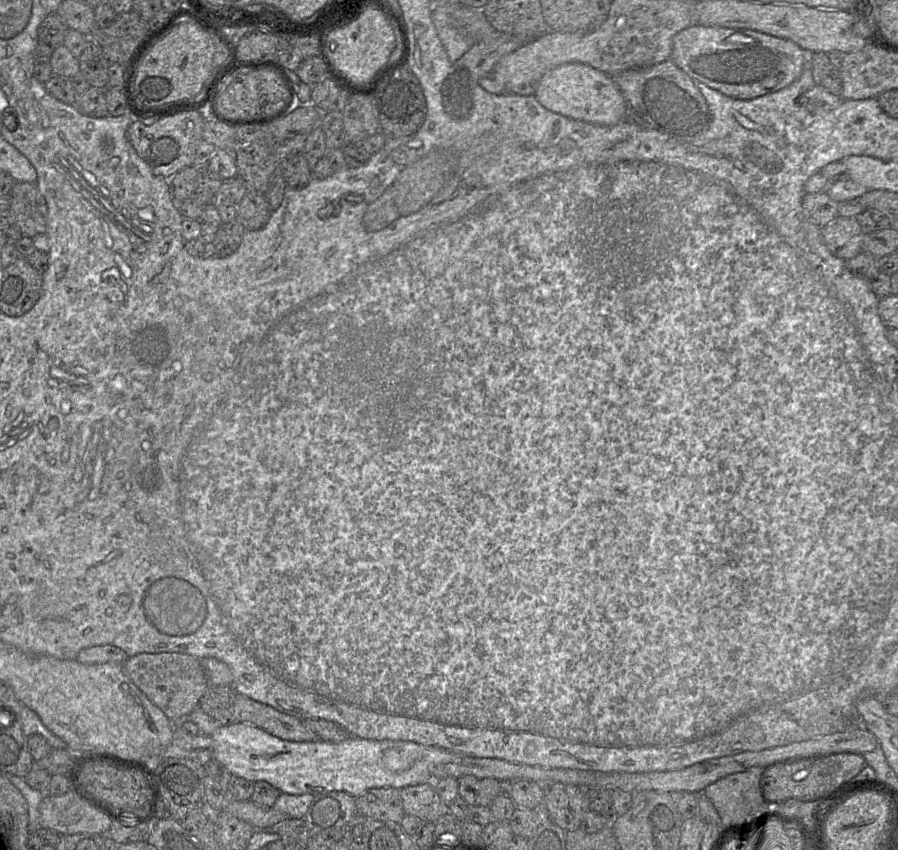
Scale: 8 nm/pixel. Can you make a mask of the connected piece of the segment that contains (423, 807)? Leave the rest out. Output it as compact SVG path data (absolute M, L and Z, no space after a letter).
M434 783L412 785L400 789L406 815L413 815L422 822L435 823L447 813L447 805L439 798Z

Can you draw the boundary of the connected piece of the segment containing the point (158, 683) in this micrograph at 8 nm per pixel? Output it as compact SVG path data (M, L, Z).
M177 652L140 653L123 664L131 681L172 721L180 720L198 707L209 686L201 661L196 657Z

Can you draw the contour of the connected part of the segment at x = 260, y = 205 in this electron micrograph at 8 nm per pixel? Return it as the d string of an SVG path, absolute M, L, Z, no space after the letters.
M247 192L237 205L237 220L246 230L258 230L268 223L271 212L264 194Z

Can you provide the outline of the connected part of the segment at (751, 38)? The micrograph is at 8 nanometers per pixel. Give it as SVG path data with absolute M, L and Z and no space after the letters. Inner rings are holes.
M694 24L673 37L669 59L693 80L729 97L749 100L796 81L806 66L807 52L791 40L759 31Z

